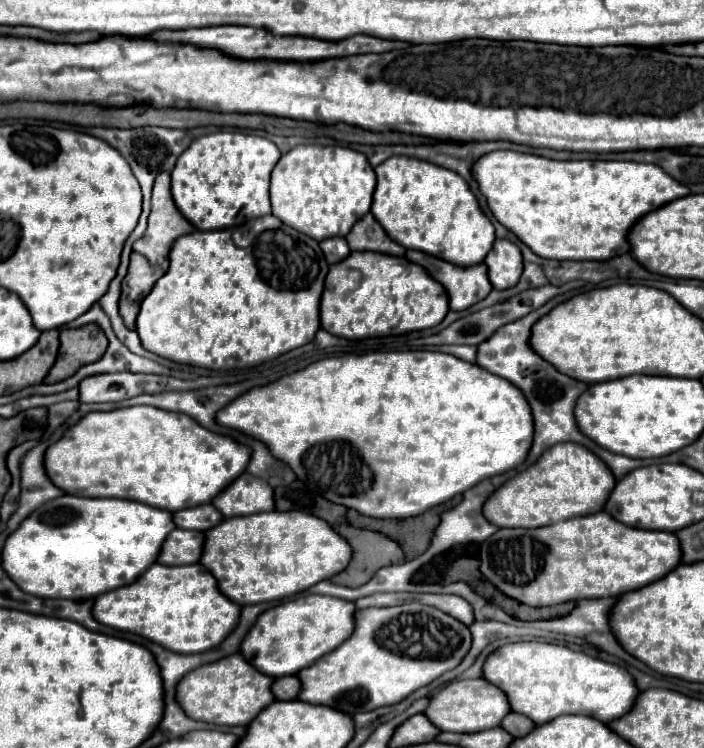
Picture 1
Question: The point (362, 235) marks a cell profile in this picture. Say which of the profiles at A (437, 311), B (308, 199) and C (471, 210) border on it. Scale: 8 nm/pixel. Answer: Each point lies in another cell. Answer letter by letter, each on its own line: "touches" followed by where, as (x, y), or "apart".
A: touches (378, 252)
B: touches (356, 222)
C: touches (386, 231)

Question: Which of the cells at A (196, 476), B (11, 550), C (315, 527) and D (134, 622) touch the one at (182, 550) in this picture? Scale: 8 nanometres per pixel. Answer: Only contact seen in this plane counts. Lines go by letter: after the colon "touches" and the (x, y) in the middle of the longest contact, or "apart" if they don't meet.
A: apart
B: touches (163, 543)
C: touches (202, 546)
D: touches (173, 565)

